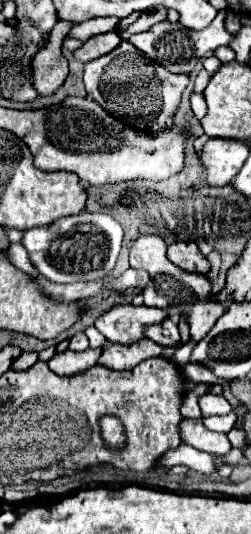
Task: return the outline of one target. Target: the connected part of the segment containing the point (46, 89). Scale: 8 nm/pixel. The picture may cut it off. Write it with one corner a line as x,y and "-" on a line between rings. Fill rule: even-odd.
59,20
51,30
47,44
33,58
33,86
39,90
41,96
55,94
69,74
67,60
61,54
61,44
69,34
71,26
73,24

